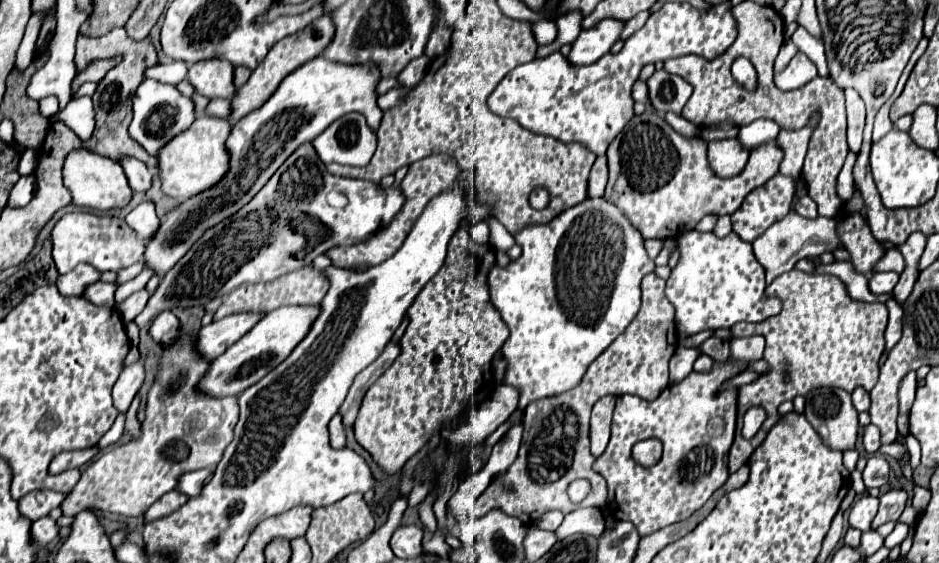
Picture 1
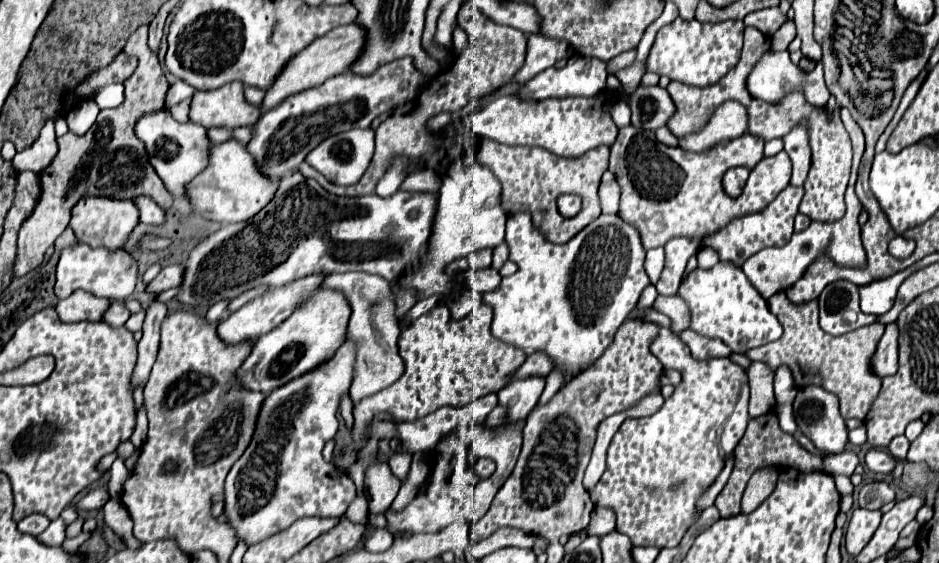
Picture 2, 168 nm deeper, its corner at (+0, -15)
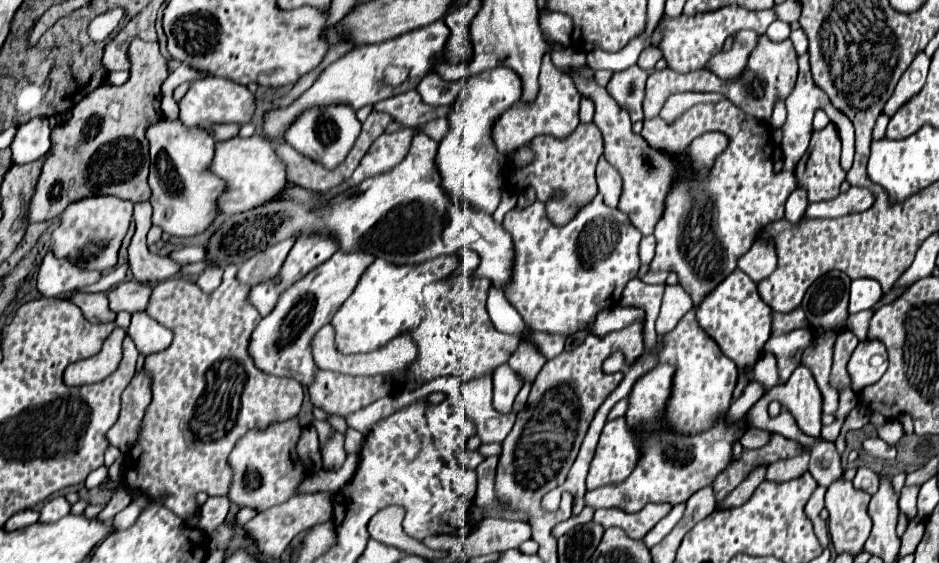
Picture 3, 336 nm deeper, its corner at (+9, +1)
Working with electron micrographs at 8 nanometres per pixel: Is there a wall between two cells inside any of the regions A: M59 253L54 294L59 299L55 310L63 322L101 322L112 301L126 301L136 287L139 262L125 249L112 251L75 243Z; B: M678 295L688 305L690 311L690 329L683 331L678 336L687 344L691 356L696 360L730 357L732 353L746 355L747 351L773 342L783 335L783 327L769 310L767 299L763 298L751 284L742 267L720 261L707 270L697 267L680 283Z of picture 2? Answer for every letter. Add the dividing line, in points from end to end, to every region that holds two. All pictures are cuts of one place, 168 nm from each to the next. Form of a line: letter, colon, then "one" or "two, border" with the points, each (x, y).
A: two, border (59, 299), (66, 297), (76, 289), (83, 289), (99, 297), (106, 297), (111, 301)
B: two, border (689, 329), (696, 331), (700, 335), (720, 339), (732, 352)

